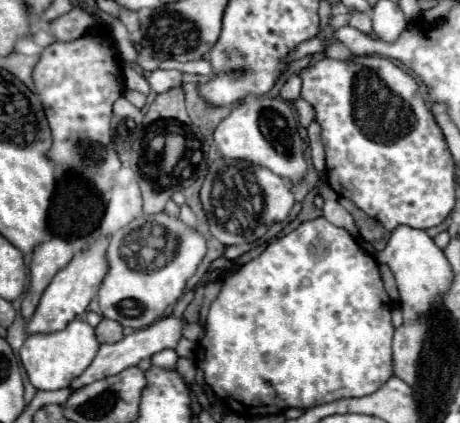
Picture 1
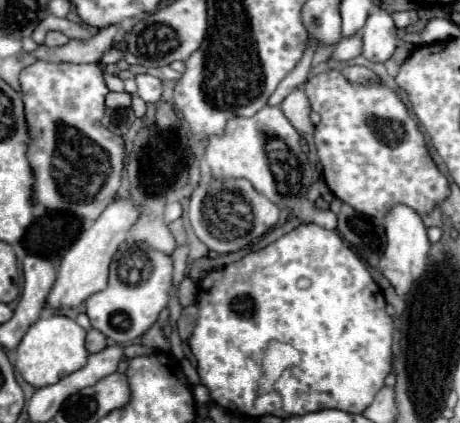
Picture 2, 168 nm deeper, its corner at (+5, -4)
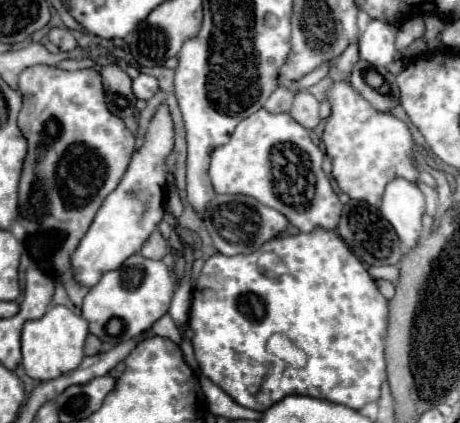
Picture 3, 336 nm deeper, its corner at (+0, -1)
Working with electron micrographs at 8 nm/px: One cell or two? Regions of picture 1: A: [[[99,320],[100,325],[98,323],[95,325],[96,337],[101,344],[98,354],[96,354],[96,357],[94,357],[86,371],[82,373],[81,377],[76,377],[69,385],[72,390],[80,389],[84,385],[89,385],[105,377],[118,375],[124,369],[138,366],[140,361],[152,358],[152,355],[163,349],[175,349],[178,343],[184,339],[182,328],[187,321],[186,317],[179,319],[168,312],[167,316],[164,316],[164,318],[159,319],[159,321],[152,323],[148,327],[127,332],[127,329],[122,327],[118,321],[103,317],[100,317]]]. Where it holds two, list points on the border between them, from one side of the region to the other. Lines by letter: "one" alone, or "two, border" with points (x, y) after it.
A: two, border (126, 331), (116, 342), (101, 344)

